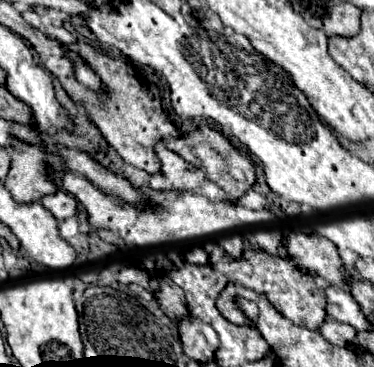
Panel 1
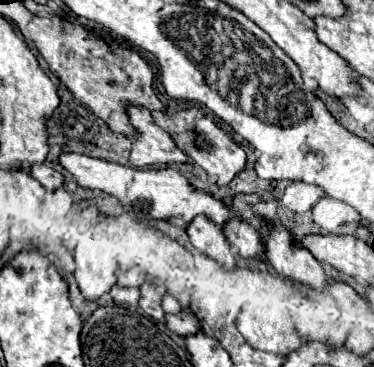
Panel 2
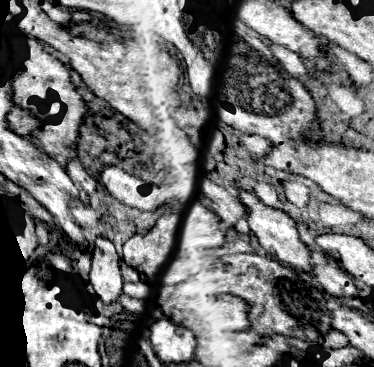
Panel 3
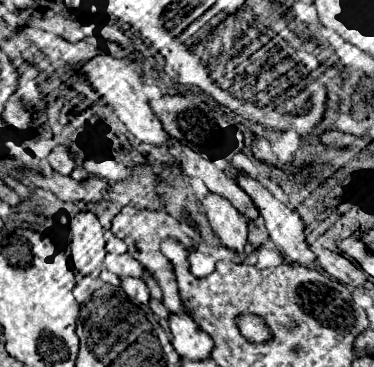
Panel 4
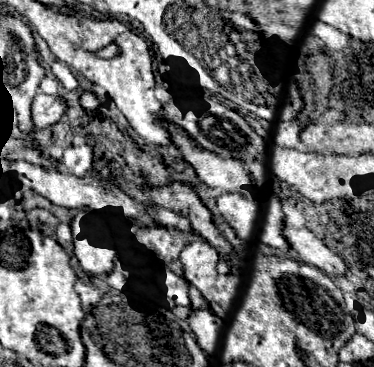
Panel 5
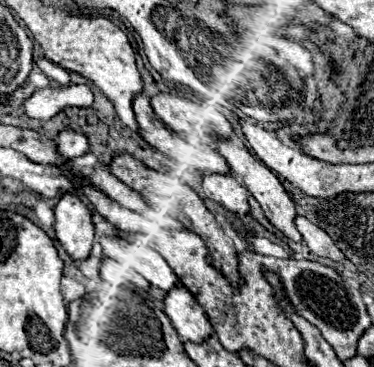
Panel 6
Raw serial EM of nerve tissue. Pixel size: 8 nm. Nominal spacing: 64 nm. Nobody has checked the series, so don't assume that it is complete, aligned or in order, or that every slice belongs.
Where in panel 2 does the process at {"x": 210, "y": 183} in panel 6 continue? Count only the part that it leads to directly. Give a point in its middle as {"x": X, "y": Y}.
{"x": 209, "y": 239}

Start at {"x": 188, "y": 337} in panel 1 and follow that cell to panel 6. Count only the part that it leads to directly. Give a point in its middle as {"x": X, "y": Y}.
{"x": 192, "y": 324}

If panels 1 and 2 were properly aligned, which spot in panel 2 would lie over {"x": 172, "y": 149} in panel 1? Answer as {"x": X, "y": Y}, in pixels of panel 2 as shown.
{"x": 163, "y": 131}

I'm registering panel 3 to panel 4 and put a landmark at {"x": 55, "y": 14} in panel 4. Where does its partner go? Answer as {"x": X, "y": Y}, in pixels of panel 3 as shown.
{"x": 87, "y": 21}

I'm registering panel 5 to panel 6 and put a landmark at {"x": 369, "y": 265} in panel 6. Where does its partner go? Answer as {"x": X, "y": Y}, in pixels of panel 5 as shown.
{"x": 364, "y": 271}

